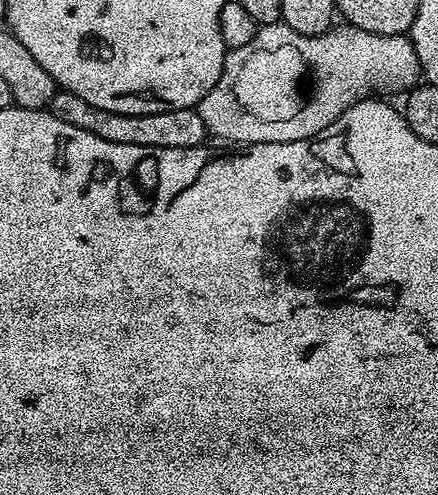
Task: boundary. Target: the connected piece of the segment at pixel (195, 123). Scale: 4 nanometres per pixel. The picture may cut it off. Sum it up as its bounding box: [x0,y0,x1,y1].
[49,90,209,148]

